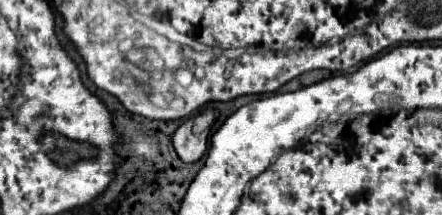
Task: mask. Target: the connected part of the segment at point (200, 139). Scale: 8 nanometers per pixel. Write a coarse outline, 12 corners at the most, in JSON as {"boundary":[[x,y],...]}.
{"boundary":[[188,118],[174,134],[174,150],[186,164],[206,152],[208,132],[194,134]]}

